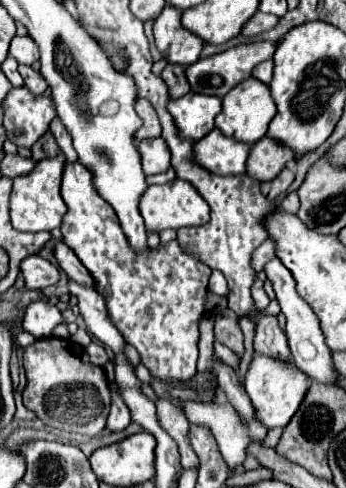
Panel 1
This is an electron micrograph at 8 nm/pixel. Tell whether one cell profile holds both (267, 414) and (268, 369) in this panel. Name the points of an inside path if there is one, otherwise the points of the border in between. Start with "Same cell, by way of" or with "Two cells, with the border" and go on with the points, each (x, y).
Same cell, by way of (277, 394)

